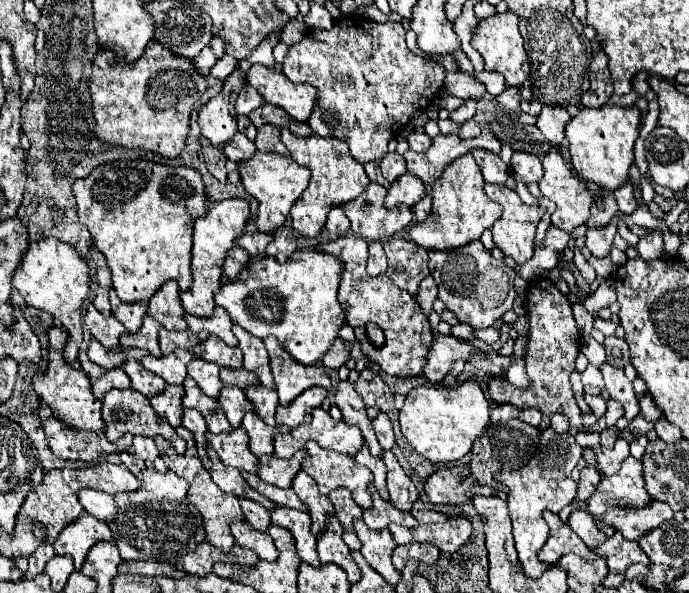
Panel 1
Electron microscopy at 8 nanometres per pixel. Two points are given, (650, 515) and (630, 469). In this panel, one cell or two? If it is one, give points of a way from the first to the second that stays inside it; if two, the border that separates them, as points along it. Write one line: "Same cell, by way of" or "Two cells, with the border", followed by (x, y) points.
Two cells, with the border (599, 520), (600, 517), (604, 515), (604, 513), (608, 511), (609, 508), (626, 506), (638, 508), (649, 504), (649, 502), (652, 499)

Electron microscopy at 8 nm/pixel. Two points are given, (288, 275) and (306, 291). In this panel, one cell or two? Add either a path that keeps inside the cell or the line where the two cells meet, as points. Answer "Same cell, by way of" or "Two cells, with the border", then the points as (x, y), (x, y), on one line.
Same cell, by way of (307, 285)

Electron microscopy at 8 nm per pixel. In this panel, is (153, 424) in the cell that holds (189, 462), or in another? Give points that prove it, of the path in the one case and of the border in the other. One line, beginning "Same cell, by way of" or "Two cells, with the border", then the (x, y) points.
Two cells, with the border (155, 439), (157, 436), (162, 436), (171, 443), (175, 452), (181, 455), (185, 453), (186, 442), (177, 434), (176, 429)

